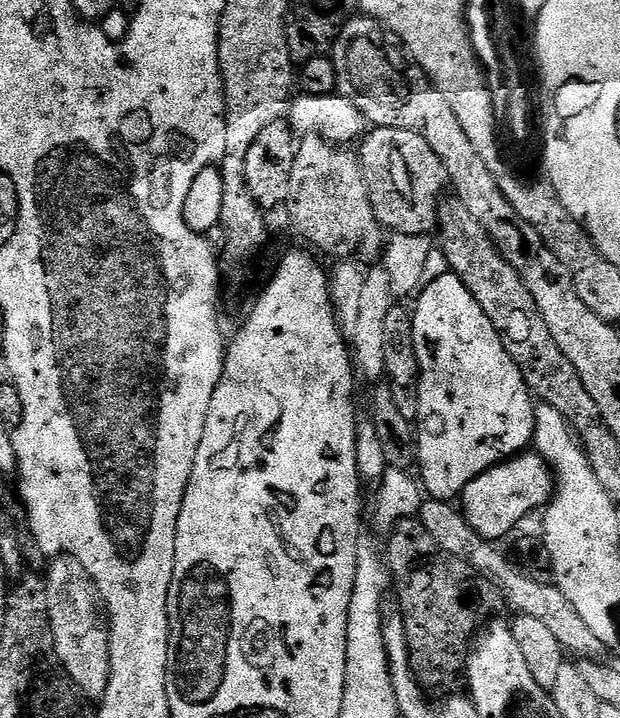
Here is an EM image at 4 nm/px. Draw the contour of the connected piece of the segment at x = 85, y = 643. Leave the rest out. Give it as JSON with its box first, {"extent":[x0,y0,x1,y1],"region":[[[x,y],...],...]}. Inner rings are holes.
{"extent":[46,556,110,702],"region":[[[58,556],[46,571],[46,594],[50,598],[50,626],[60,664],[76,684],[81,696],[89,702],[104,699],[110,682],[110,639],[108,609],[100,596],[94,578],[73,556]]]}

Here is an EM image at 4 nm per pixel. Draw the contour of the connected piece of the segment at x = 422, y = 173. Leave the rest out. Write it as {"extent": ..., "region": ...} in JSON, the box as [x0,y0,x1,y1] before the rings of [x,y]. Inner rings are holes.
{"extent":[358,126,450,234],"region":[[[376,126],[359,141],[358,147],[361,173],[381,228],[392,234],[431,233],[437,227],[438,209],[450,181],[442,158],[430,150],[430,142],[405,128]]]}

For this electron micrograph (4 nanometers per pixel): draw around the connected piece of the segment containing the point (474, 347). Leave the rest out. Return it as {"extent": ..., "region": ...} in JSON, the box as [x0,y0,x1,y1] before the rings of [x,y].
{"extent":[412,274,536,501],"region":[[[454,274],[440,276],[437,280],[429,279],[421,287],[418,295],[415,297],[416,308],[412,312],[412,325],[414,326],[414,350],[418,354],[420,363],[420,385],[418,386],[418,406],[420,414],[418,417],[418,435],[416,438],[416,447],[418,449],[418,471],[419,479],[422,481],[422,488],[425,493],[433,500],[455,501],[464,491],[464,487],[474,478],[478,478],[486,470],[490,470],[495,464],[503,464],[505,460],[511,460],[512,457],[521,455],[532,444],[532,435],[536,429],[536,404],[534,397],[528,390],[528,384],[522,378],[518,366],[510,358],[498,330],[486,318],[482,306],[474,298],[465,284]]]}

